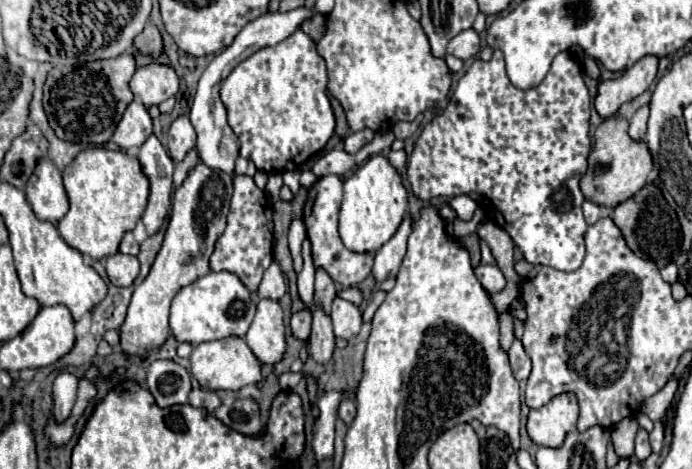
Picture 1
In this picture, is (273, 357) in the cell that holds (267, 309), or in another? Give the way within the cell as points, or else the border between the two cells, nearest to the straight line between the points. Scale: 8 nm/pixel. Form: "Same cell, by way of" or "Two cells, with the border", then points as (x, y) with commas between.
Same cell, by way of (267, 352)

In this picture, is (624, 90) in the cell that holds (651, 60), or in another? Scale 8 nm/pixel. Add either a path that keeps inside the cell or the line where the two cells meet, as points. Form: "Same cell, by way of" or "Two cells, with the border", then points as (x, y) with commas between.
Same cell, by way of (637, 69)

